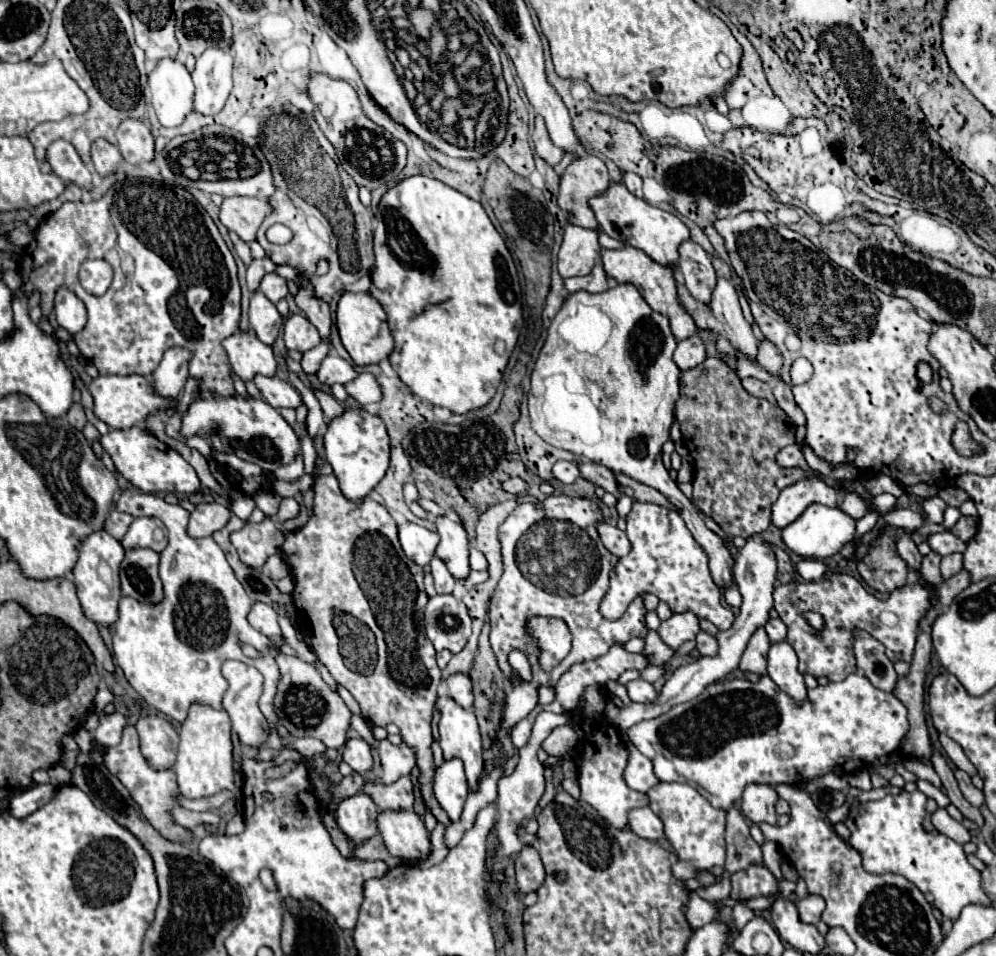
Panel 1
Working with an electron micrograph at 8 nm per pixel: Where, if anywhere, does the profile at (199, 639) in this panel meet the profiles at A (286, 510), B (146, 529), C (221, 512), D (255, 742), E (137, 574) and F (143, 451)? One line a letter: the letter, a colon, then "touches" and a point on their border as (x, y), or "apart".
A: apart
B: touches (161, 520)
C: touches (192, 536)
D: touches (259, 695)
E: touches (162, 587)
F: touches (146, 492)

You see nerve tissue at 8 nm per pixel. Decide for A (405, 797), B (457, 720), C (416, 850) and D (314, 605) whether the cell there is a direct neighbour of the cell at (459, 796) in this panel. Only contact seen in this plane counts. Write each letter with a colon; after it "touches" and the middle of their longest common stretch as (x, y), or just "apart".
A: apart
B: touches (463, 770)
C: apart
D: touches (436, 800)

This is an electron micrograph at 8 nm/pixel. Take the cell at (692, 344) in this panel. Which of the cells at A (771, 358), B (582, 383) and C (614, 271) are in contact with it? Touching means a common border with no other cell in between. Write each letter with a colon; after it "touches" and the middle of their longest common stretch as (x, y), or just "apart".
A: apart
B: touches (672, 358)
C: touches (687, 337)

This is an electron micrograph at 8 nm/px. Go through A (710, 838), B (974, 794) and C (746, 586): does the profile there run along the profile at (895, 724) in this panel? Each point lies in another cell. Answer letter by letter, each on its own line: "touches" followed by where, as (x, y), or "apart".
A: touches (697, 792)
B: apart
C: touches (675, 705)

